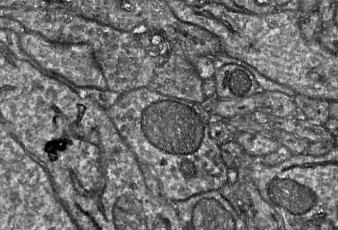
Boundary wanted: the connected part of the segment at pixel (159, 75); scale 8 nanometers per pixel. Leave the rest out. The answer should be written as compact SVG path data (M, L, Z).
M171 53L155 70L148 86L163 95L196 103L204 103L207 98L202 89L203 80L195 67L185 56Z

